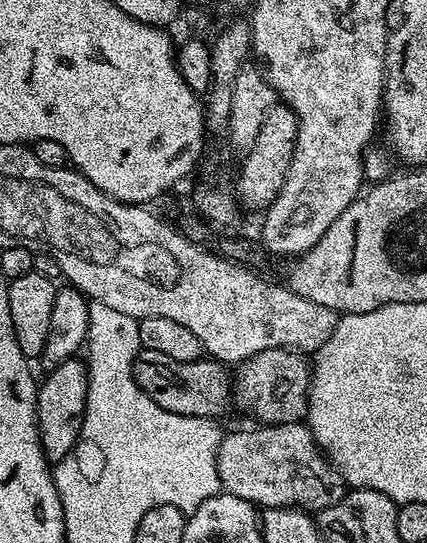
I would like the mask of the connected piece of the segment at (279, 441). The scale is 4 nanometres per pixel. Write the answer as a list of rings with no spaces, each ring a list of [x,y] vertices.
[[[304,423],[270,424],[268,426],[252,426],[246,432],[233,432],[222,435],[217,469],[221,479],[221,487],[235,498],[243,498],[258,509],[295,508],[298,507],[310,514],[323,511],[327,506],[344,498],[347,485],[336,468],[329,463],[329,457],[322,452],[313,433]]]

